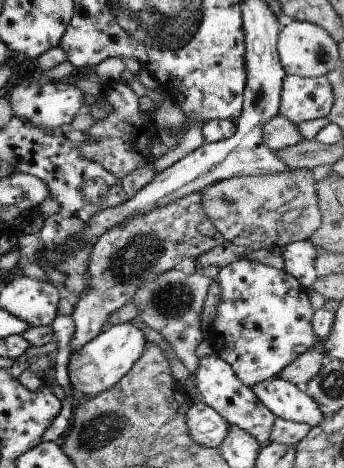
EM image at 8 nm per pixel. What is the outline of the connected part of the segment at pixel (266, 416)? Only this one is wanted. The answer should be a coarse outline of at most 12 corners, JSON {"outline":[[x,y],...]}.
{"outline":[[215,354],[199,358],[199,399],[269,443],[277,419]]}

